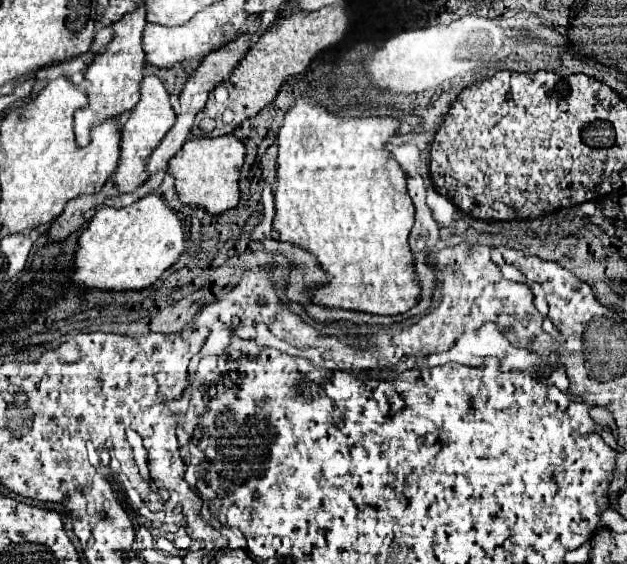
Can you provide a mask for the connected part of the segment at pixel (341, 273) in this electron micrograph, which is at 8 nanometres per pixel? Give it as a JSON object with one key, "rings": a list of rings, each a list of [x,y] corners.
{"rings":[[[300,97],[296,99],[296,103],[292,105],[292,109],[286,113],[284,125],[278,133],[278,189],[276,189],[276,217],[274,217],[274,229],[272,229],[272,237],[276,241],[286,241],[292,245],[298,245],[302,249],[306,249],[308,253],[314,255],[316,263],[324,269],[326,273],[326,281],[322,285],[314,285],[308,295],[310,301],[322,307],[330,307],[330,309],[348,309],[348,311],[362,311],[362,313],[370,313],[370,315],[400,315],[410,311],[418,301],[420,301],[420,281],[416,277],[414,271],[414,257],[408,245],[408,235],[410,229],[414,225],[414,205],[410,201],[410,197],[406,195],[406,177],[404,171],[400,169],[400,165],[392,159],[390,153],[386,153],[386,141],[388,137],[392,137],[396,133],[396,129],[400,127],[400,119],[390,119],[390,117],[338,117],[338,115],[330,115],[326,109],[322,109],[322,105],[318,105],[316,101],[308,99],[308,97]]]}

